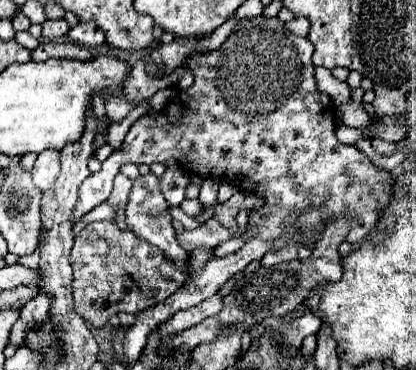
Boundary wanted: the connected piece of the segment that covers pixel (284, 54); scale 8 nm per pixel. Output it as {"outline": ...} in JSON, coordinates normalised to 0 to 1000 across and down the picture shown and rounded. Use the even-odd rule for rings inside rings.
{"outline":[[[611,46],[577,57],[558,95],[524,132],[505,138],[500,149],[471,143],[447,170],[466,203],[462,235],[428,246],[399,295],[375,316],[337,316],[313,343],[298,397],[274,408],[245,441],[245,457],[221,468],[202,500],[192,500],[192,532],[173,581],[173,603],[264,532],[274,478],[293,441],[313,435],[365,446],[418,424],[457,473],[529,478],[529,489],[553,489],[577,516],[630,532],[630,565],[639,586],[620,624],[625,646],[663,646],[678,630],[702,630],[702,597],[712,581],[745,559],[774,559],[788,592],[846,576],[846,619],[832,641],[837,657],[861,657],[865,646],[885,641],[899,624],[918,565],[938,549],[942,473],[899,451],[889,430],[856,397],[827,392],[808,376],[808,284],[760,235],[750,143],[755,122],[740,105],[697,89],[668,46]]]}

